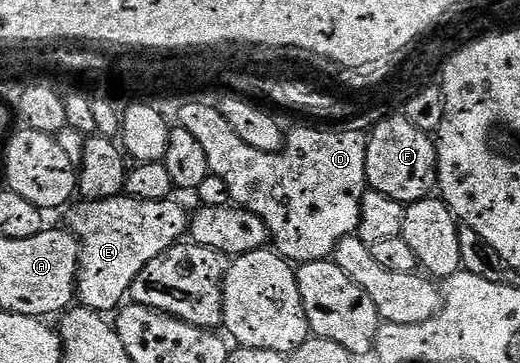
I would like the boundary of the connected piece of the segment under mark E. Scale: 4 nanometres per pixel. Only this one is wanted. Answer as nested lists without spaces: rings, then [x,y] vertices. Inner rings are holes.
[[[125,195],[99,201],[82,199],[70,211],[69,232],[77,237],[82,247],[76,297],[85,308],[103,315],[109,314],[109,309],[117,310],[127,300],[136,275],[140,275],[156,255],[164,255],[164,251],[187,236],[191,218],[178,199],[145,201]]]

